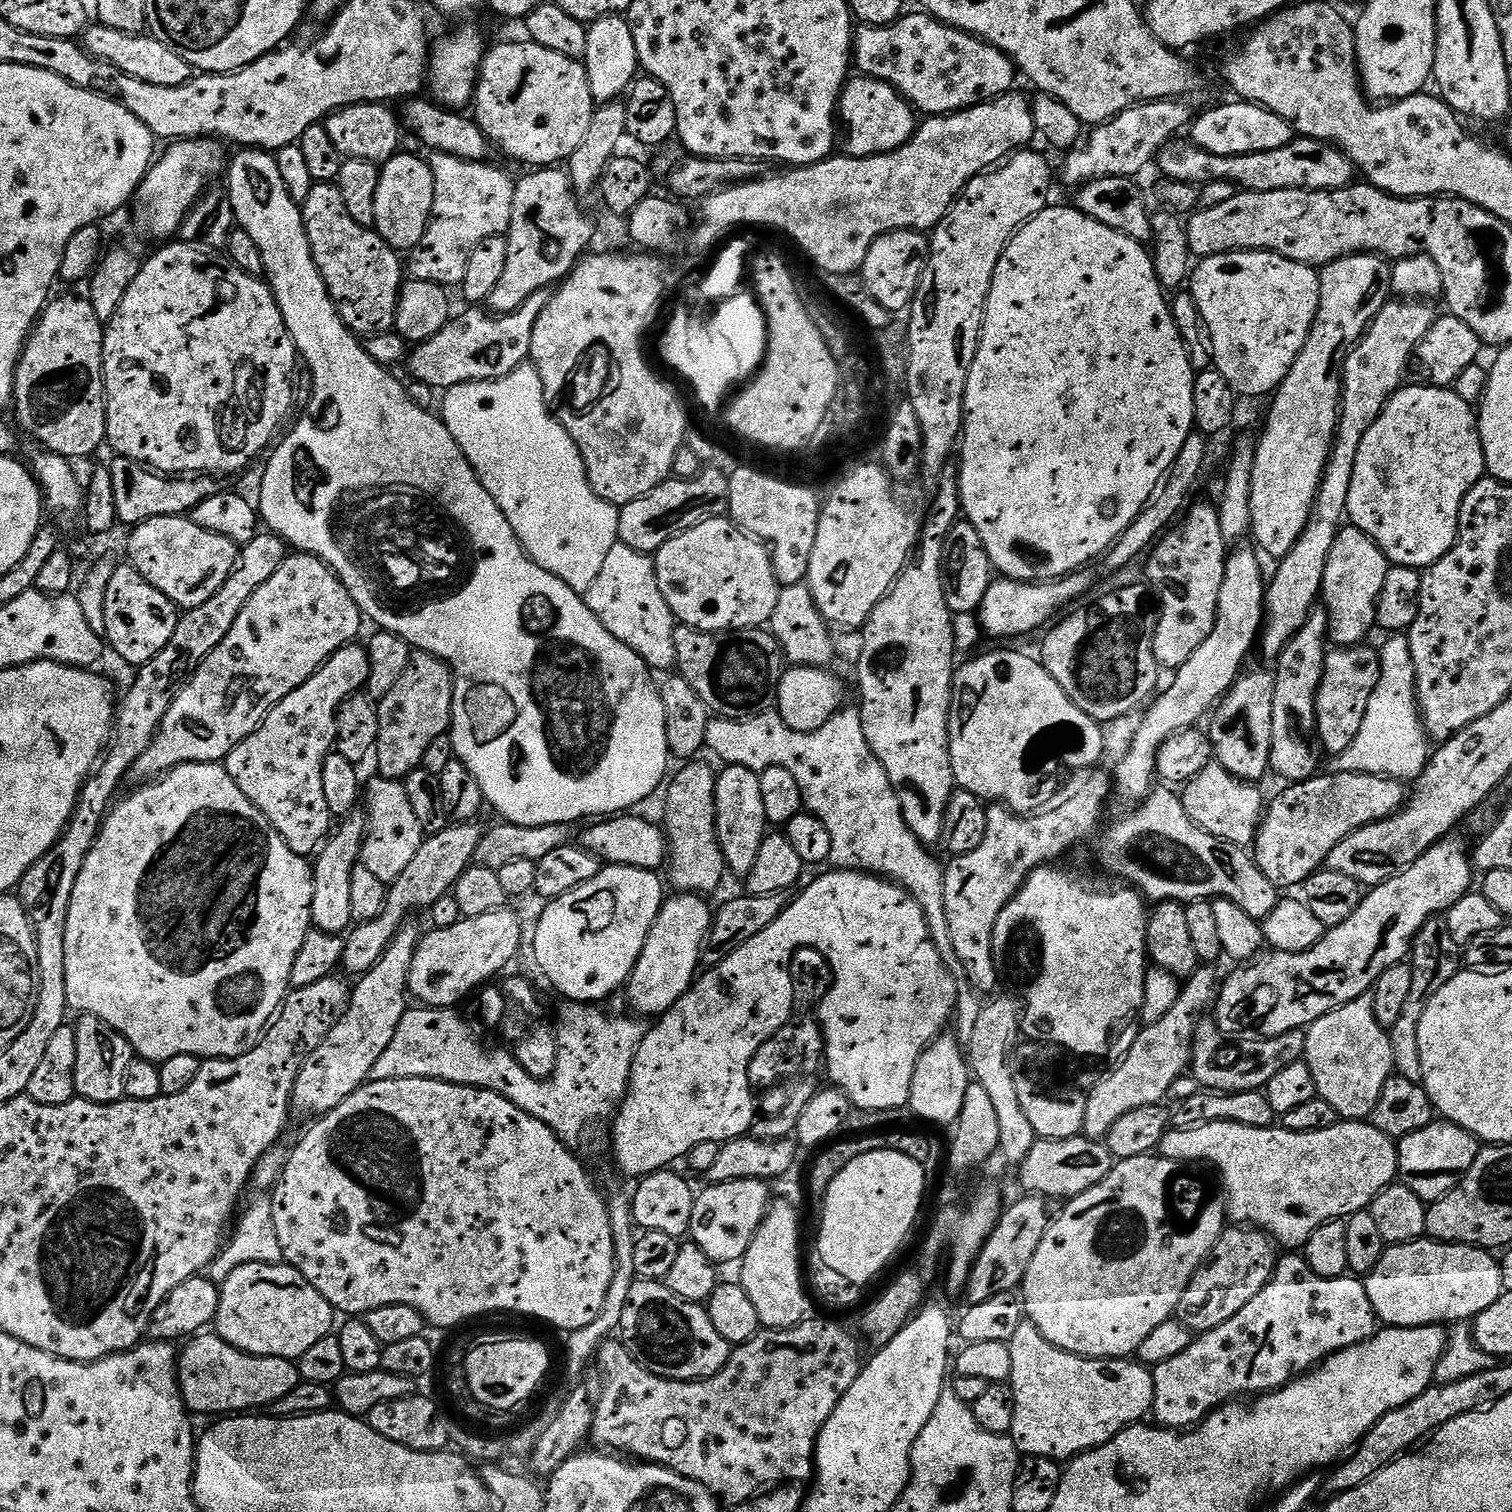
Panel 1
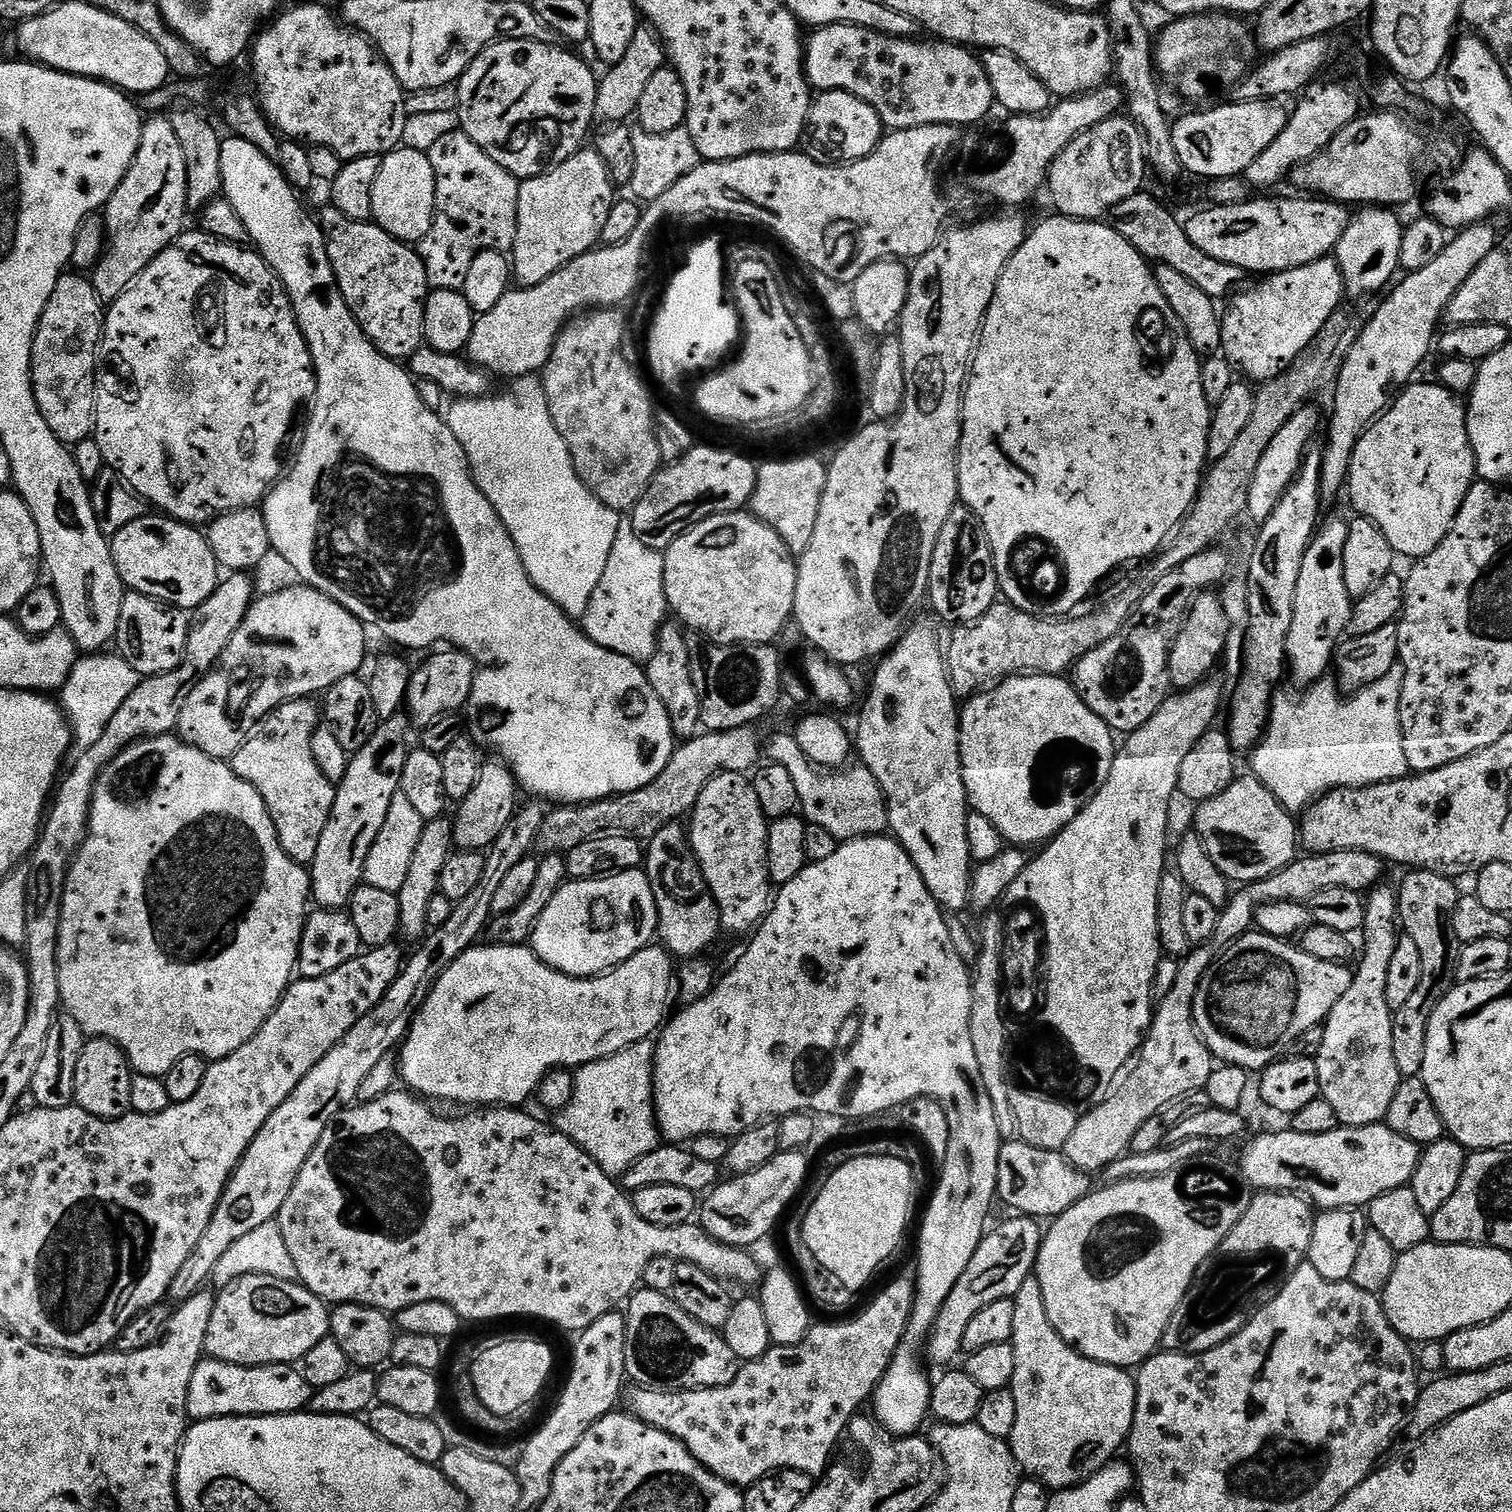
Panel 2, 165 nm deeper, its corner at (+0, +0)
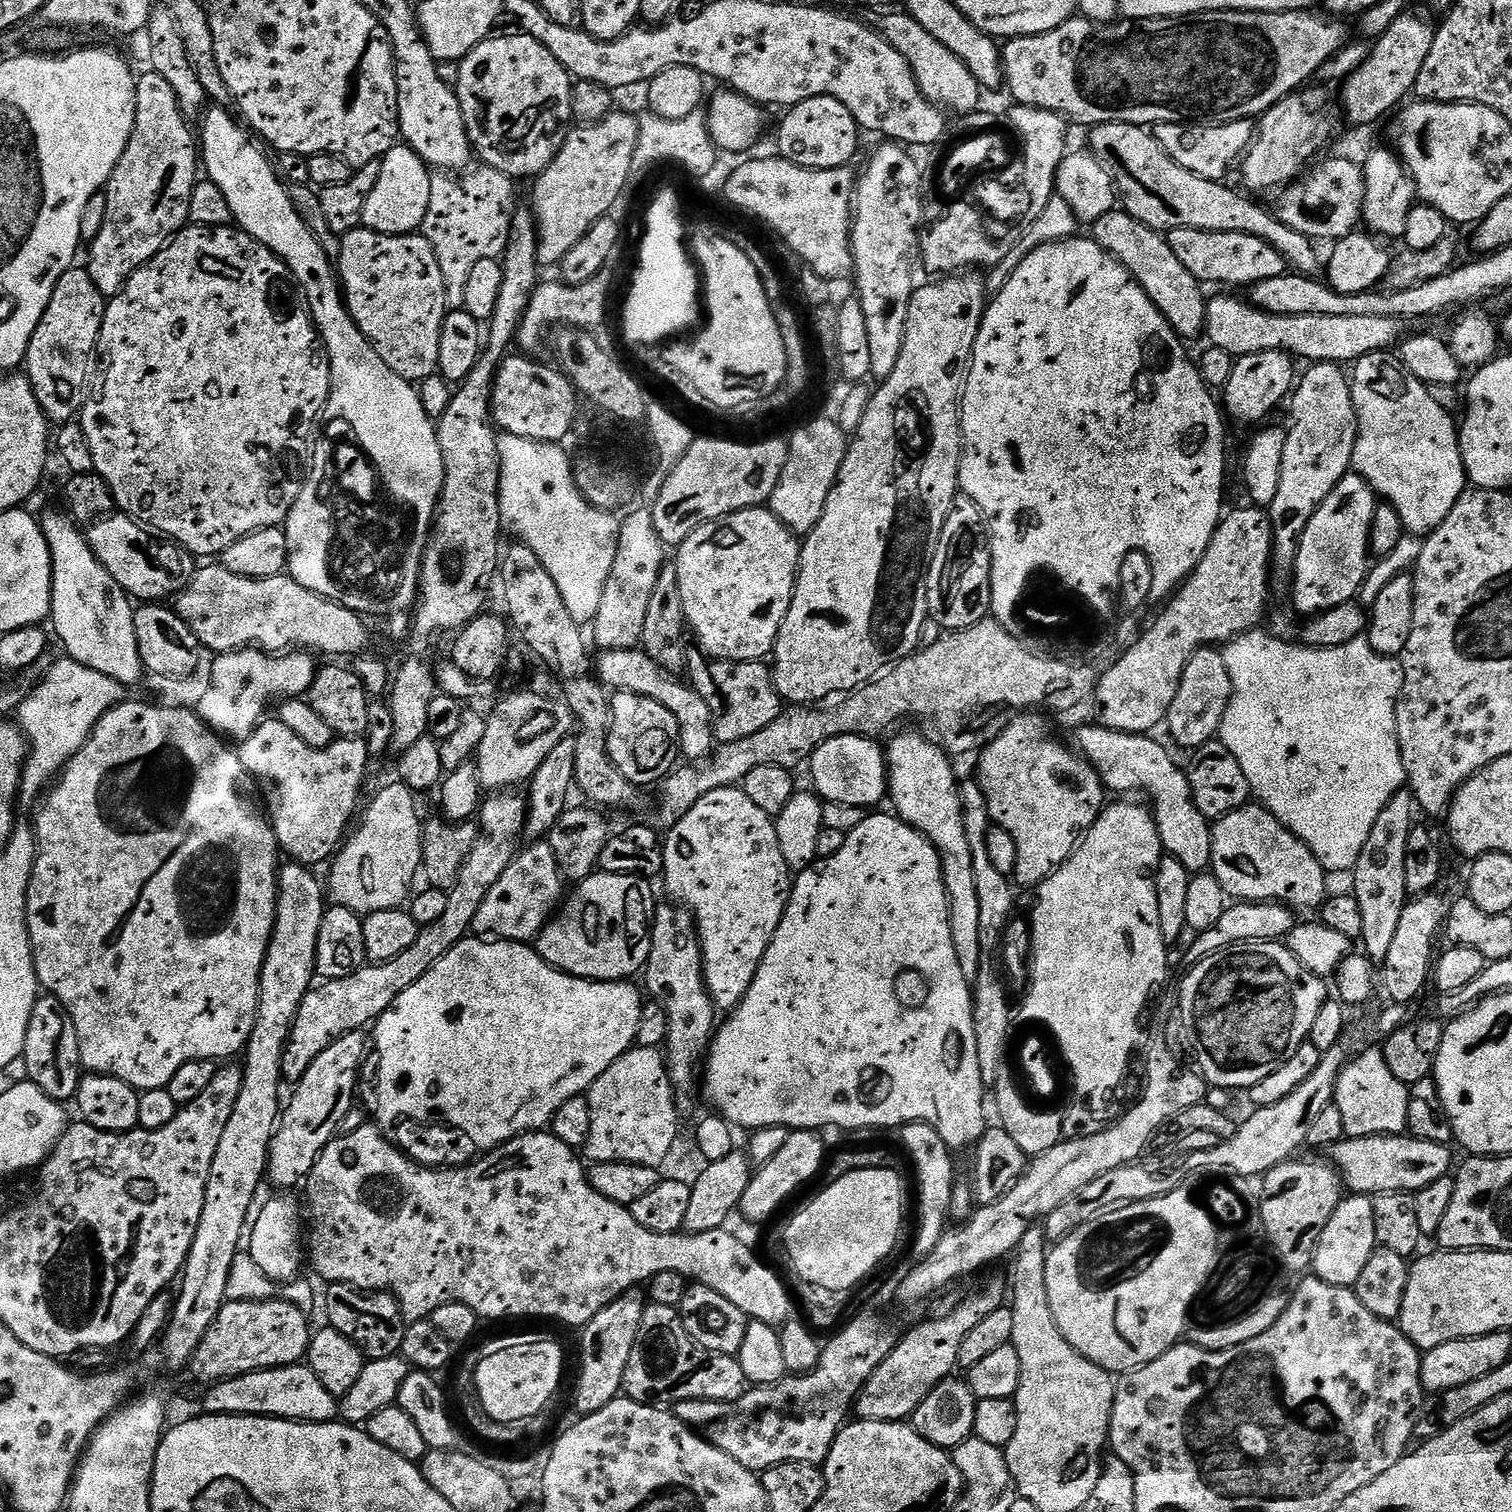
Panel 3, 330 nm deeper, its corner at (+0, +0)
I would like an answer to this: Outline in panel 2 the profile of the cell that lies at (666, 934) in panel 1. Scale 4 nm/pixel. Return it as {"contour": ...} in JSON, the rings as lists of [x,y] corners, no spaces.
{"contour":[[[480,942],[475,946],[468,948],[464,951],[463,954],[457,960],[452,963],[448,967],[442,975],[438,978],[438,982],[434,986],[434,990],[430,990],[430,994],[426,998],[426,1002],[422,1007],[420,1007],[416,1011],[416,1017],[412,1020],[412,1025],[408,1027],[408,1034],[404,1037],[402,1043],[399,1045],[398,1053],[400,1052],[400,1056],[398,1055],[398,1076],[401,1081],[405,1080],[407,1087],[411,1089],[413,1093],[419,1094],[421,1097],[427,1098],[429,1101],[437,1102],[436,1100],[449,1100],[452,1104],[468,1104],[464,1106],[488,1106],[493,1103],[492,1100],[496,1096],[496,1092],[504,1092],[500,1096],[499,1103],[504,1106],[512,1106],[512,1105],[520,1105],[524,1106],[524,1103],[530,1098],[535,1097],[536,1095],[536,1087],[540,1085],[542,1082],[542,1078],[546,1078],[546,1074],[548,1072],[554,1072],[557,1070],[575,1070],[581,1068],[584,1064],[589,1064],[590,1062],[594,1062],[595,1060],[601,1060],[602,1058],[606,1058],[610,1054],[614,1054],[618,1050],[622,1050],[626,1046],[630,1046],[634,1042],[642,1042],[643,1040],[647,1040],[649,1038],[655,1037],[657,1033],[661,1031],[662,1025],[669,1019],[670,1011],[668,1012],[668,1007],[671,1006],[672,1000],[674,1004],[674,981],[678,976],[678,968],[674,963],[674,957],[671,952],[668,951],[667,948],[663,946],[649,946],[644,948],[638,954],[634,954],[628,959],[626,962],[622,962],[616,968],[613,968],[610,972],[605,972],[603,976],[589,976],[587,978],[581,978],[578,976],[567,976],[566,974],[562,974],[558,970],[554,970],[549,964],[546,962],[542,962],[542,958],[538,958],[535,952],[532,951],[531,947],[525,946],[523,944],[494,944],[491,942]]]}

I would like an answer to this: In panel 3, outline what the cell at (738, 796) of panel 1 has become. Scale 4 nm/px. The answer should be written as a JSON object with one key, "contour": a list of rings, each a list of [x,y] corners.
{"contour":[[[743,787],[715,788],[710,790],[710,794],[698,798],[698,802],[694,802],[694,806],[690,806],[690,810],[686,810],[683,818],[674,827],[667,829],[662,843],[664,845],[662,880],[668,883],[668,892],[672,895],[669,897],[687,908],[693,918],[696,919],[696,932],[700,936],[700,948],[704,951],[704,987],[712,995],[712,1002],[717,1009],[734,1009],[738,1007],[744,995],[750,990],[750,986],[754,982],[754,974],[758,974],[758,966],[762,962],[762,954],[766,954],[766,946],[770,946],[770,942],[774,938],[774,930],[778,930],[778,922],[782,922],[782,914],[786,910],[788,899],[792,893],[794,876],[793,873],[788,871],[786,858],[782,858],[782,850],[778,846],[775,819],[768,816],[766,810],[762,810],[759,806],[754,806],[754,802],[750,802],[750,798],[746,798]]]}

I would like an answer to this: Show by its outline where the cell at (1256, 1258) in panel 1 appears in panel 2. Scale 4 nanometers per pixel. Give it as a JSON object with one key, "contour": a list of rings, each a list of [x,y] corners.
{"contour":[[[1257,1191],[1248,1201],[1246,1214],[1238,1218],[1234,1230],[1230,1230],[1220,1244],[1219,1255],[1224,1255],[1224,1258],[1255,1258],[1264,1248],[1276,1248],[1284,1251],[1288,1264],[1298,1267],[1308,1259],[1316,1218],[1313,1205],[1302,1196],[1295,1196],[1293,1192]]]}

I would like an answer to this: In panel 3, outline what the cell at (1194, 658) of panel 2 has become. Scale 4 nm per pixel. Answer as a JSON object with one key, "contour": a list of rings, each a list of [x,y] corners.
{"contour":[[[1219,647],[1199,648],[1182,670],[1182,682],[1166,717],[1166,729],[1180,748],[1195,750],[1217,739],[1226,706],[1232,697],[1230,670],[1226,670],[1223,651]]]}

